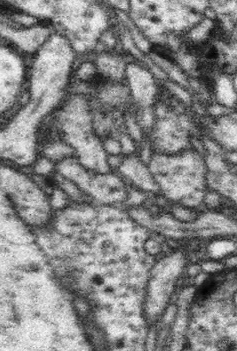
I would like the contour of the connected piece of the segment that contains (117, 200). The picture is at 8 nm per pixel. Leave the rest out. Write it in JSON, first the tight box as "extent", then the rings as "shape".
{"extent":[54,153,128,205],"shape":[[[75,153],[70,157],[55,162],[54,170],[72,180],[80,190],[92,196],[95,203],[100,205],[120,205],[128,198],[128,182],[113,173],[98,174],[86,170]]]}

